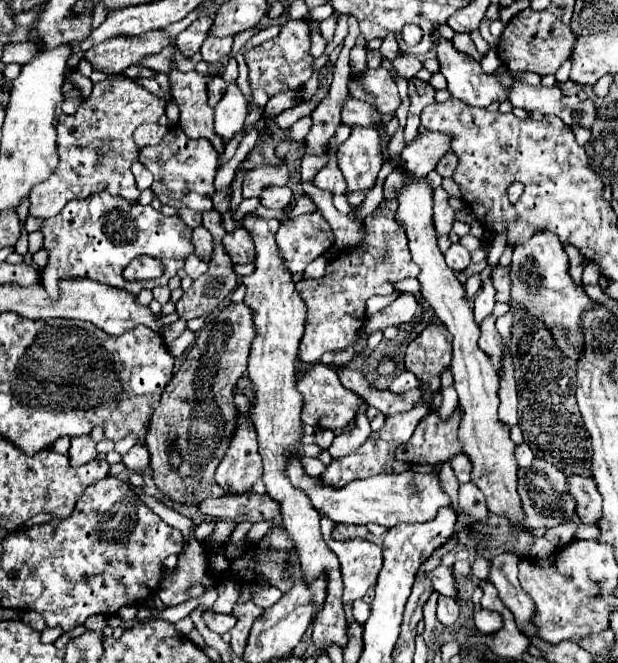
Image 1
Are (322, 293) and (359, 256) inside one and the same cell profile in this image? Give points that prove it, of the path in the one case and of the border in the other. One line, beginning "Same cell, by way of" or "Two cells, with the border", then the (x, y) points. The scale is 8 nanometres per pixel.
Same cell, by way of (346, 259)

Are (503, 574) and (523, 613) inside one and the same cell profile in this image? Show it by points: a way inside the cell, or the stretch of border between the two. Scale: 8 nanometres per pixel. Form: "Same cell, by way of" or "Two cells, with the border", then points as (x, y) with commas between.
Same cell, by way of (508, 598)

